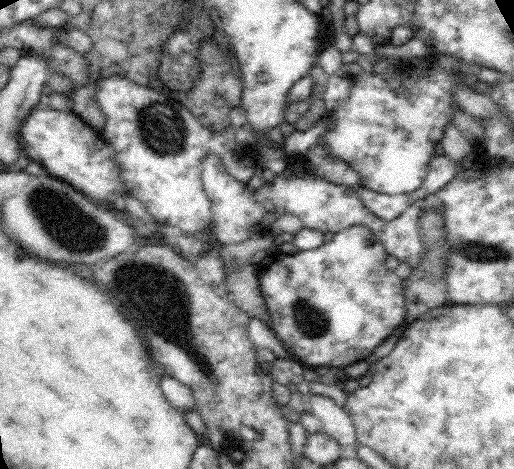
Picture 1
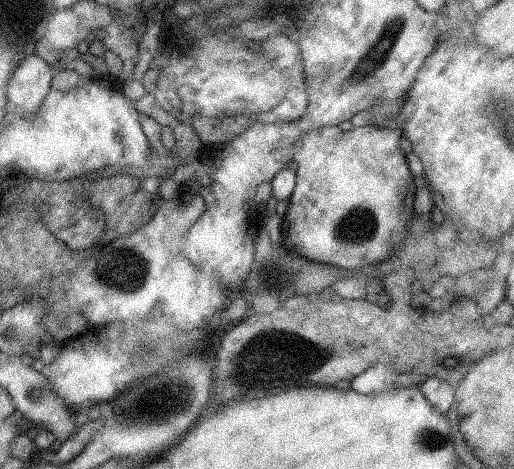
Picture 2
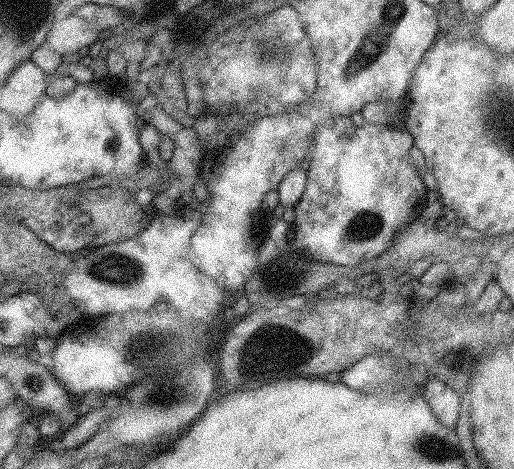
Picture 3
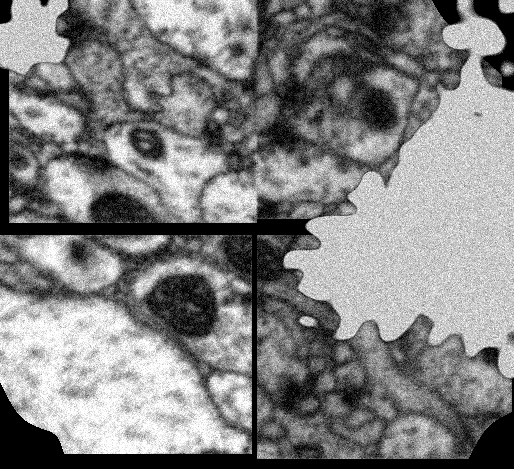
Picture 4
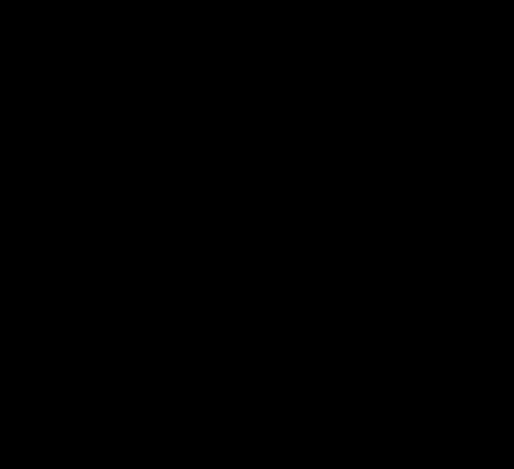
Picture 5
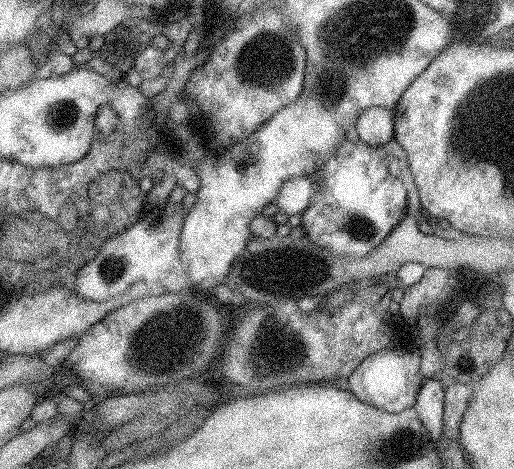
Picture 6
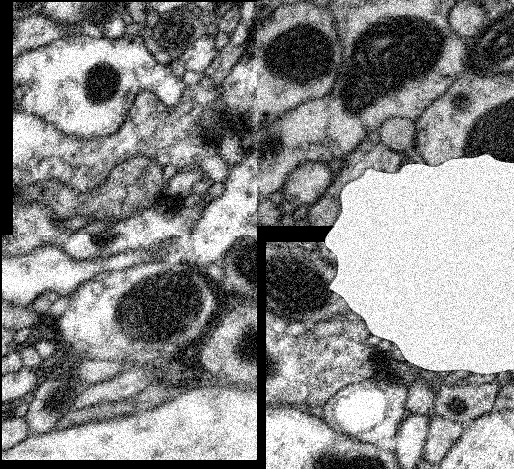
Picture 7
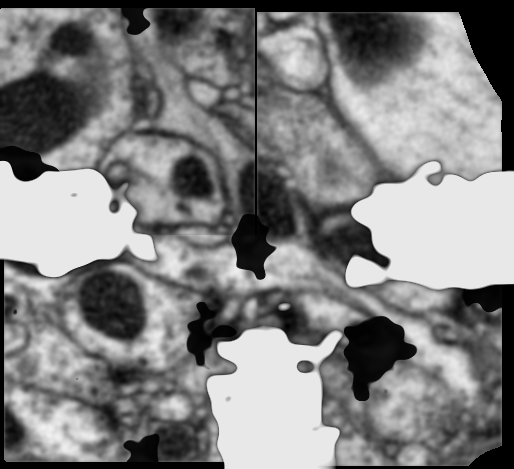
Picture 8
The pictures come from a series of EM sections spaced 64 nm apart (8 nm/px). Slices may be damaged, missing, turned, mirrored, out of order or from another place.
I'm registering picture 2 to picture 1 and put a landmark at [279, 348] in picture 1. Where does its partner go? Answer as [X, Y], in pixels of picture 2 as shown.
[372, 275]

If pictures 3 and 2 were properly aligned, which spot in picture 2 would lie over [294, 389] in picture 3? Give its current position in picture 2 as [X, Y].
[306, 399]

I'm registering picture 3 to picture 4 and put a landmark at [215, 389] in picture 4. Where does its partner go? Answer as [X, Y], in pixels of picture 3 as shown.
[358, 384]

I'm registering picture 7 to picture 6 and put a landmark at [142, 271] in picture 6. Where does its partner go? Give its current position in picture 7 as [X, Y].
[139, 240]

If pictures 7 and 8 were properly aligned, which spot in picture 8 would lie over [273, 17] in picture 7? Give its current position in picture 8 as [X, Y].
[99, 351]

